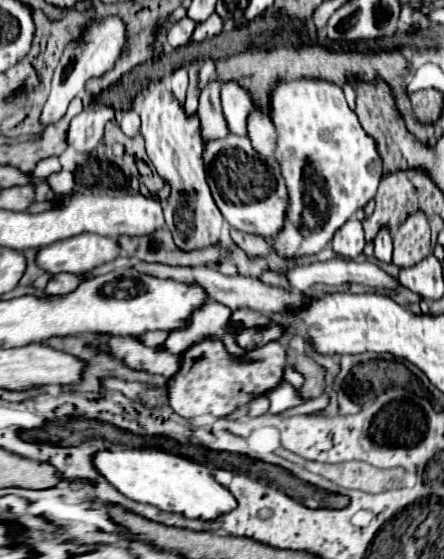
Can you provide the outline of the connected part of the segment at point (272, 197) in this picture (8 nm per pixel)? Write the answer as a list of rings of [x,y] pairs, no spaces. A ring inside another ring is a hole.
[[[236,134],[206,142],[204,158],[206,172],[210,174],[212,198],[230,226],[240,232],[260,234],[264,238],[270,238],[278,230],[282,230],[282,218],[288,206],[288,198],[278,162],[256,154],[256,150],[250,146],[248,136]]]

